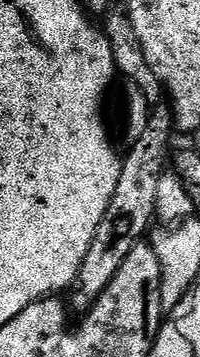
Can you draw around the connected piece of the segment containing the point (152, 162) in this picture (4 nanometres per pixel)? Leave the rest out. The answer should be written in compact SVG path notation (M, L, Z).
M153 108L149 112L148 120L139 126L140 134L132 141L128 154L123 154L120 163L120 173L116 177L114 195L110 195L110 207L102 215L98 223L98 231L94 231L94 239L90 239L90 251L82 259L82 267L78 271L72 293L70 309L83 315L92 308L92 304L102 295L106 287L118 275L118 267L130 255L136 245L141 244L148 224L156 217L156 192L158 179L166 171L164 160L168 157L168 144L174 134L174 118L171 108Z

